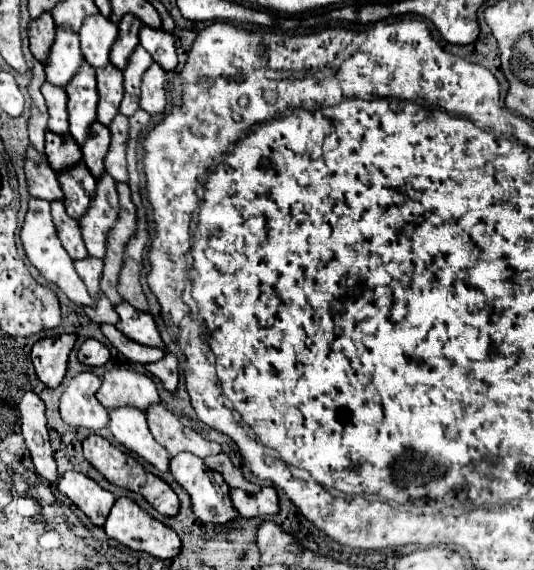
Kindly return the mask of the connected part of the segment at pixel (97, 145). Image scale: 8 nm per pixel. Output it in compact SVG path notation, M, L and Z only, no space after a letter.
M98 120L90 126L90 132L82 144L82 160L88 166L88 170L98 178L104 172L104 156L110 146L110 132L106 126L102 126Z

